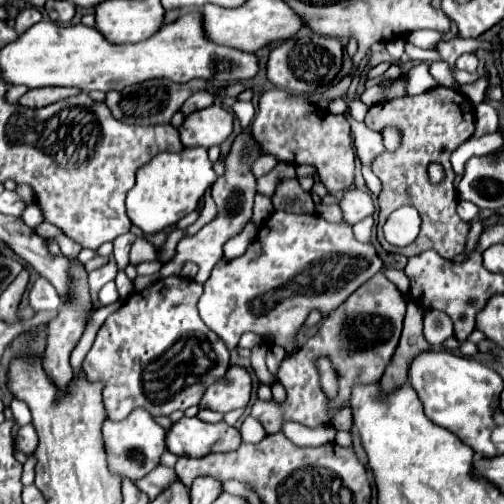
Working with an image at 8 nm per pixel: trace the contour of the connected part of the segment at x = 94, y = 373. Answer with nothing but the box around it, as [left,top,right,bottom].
[82,279,230,421]

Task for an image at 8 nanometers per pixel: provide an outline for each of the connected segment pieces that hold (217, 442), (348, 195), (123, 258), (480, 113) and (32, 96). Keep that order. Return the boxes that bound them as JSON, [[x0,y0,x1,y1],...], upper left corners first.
[[168,417,242,457],[340,189,376,225],[114,233,136,271],[473,102,499,137],[18,87,80,109]]

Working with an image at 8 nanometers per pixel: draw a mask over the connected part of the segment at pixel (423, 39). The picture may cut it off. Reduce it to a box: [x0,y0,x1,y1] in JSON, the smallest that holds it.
[406,31,442,49]

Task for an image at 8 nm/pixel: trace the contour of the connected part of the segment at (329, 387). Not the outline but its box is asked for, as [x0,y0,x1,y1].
[316,357,338,399]

